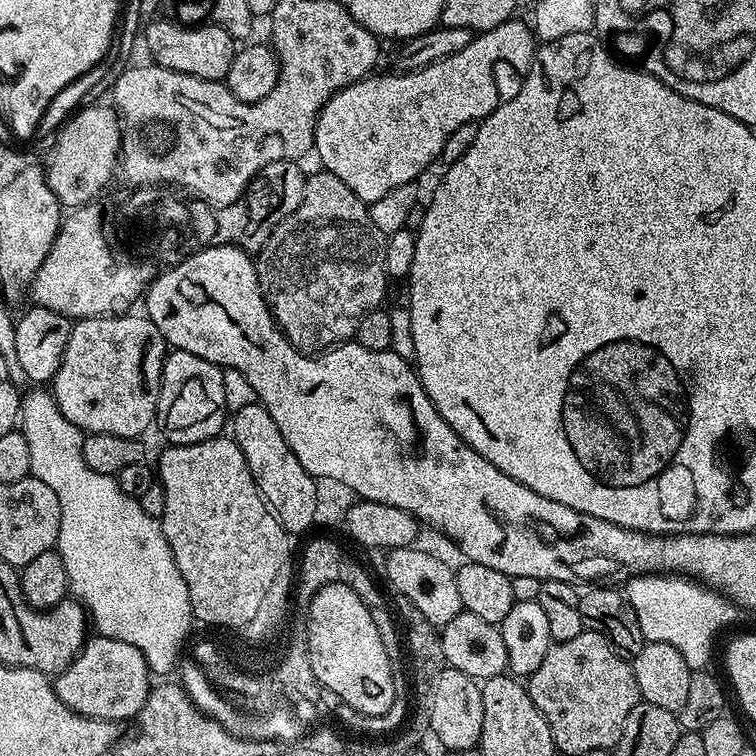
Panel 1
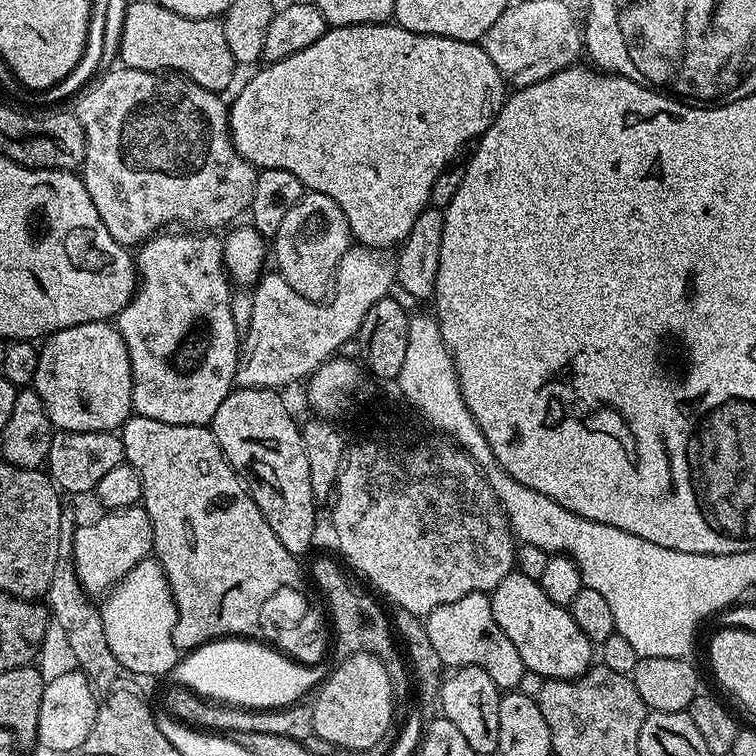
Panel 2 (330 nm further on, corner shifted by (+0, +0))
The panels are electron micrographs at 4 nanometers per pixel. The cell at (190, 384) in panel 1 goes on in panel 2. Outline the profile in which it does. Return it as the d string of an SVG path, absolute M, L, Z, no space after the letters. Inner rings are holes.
M164 230L143 241L135 249L134 259L138 277L136 293L132 295L131 302L121 310L120 315L114 320L114 327L122 334L122 342L126 342L126 350L130 354L133 413L137 416L154 418L158 422L170 422L178 426L211 425L214 414L218 414L218 406L222 406L222 402L236 383L236 365L242 360L242 333L234 326L234 314L230 310L234 288L225 268L223 239L219 235L201 234L196 230Z

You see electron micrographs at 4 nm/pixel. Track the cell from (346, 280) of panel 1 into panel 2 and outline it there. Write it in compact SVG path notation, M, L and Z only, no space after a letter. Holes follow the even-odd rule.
M305 191L303 198L294 202L278 226L278 234L271 241L270 248L276 251L275 271L279 272L302 298L324 302L329 299L334 288L336 267L342 254L353 247L352 231L342 214L342 206L326 194Z

